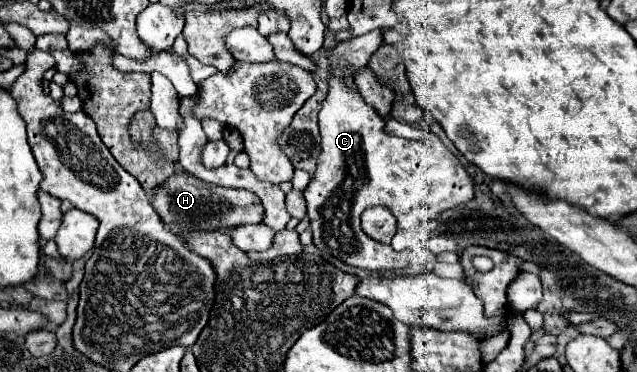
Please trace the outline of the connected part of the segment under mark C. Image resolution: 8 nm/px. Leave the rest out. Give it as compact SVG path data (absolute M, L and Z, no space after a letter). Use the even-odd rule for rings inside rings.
M373 29L373 31L369 31L369 33L365 33L365 35L361 35L361 37L355 37L355 39L351 39L351 41L341 41L333 51L331 51L331 63L333 63L333 79L331 79L331 83L329 83L329 95L327 95L327 99L325 99L325 103L323 103L323 109L319 111L319 135L321 135L321 153L319 153L319 157L317 157L317 169L315 169L315 175L311 177L311 183L307 185L307 191L305 191L305 201L307 201L307 217L309 217L309 223L311 223L311 233L313 233L313 243L315 243L315 247L317 249L321 249L323 253L329 253L331 257L335 255L337 259L341 259L343 263L347 263L347 265L351 265L351 267L359 267L359 269L365 269L365 271L369 272L377 272L383 273L386 271L393 271L395 273L401 274L399 272L404 272L404 268L409 267L414 273L414 275L419 274L421 272L429 272L427 271L427 265L435 259L435 264L437 262L436 256L428 249L427 242L430 238L430 234L438 234L439 231L443 231L443 226L438 224L438 218L443 211L447 211L447 209L453 209L453 207L457 207L457 205L463 205L463 203L469 203L469 201L473 201L475 199L475 189L473 189L473 177L465 171L465 167L461 165L461 161L457 159L457 155L453 155L445 145L443 145L443 141L437 137L437 135L433 135L431 137L431 141L409 141L409 139L403 139L403 137L395 137L395 135L387 135L385 133L385 119L377 113L377 111L373 111L373 107L371 105L367 105L367 103L363 103L363 99L357 95L357 91L353 91L353 93L349 93L349 89L345 87L345 75L347 75L347 71L351 71L351 75L355 75L355 71L359 71L359 69L363 69L367 63L369 63L369 59L371 59L371 53L375 53L379 47L381 47L381 43L383 43L383 29ZM375 205L383 205L383 207L387 207L397 219L397 231L409 231L409 247L407 249L401 249L401 251L397 251L397 249L393 249L393 245L384 245L383 243L379 243L379 241L373 241L371 237L367 237L363 231L361 231L361 227L359 227L359 215L362 212L370 207L375 207Z

